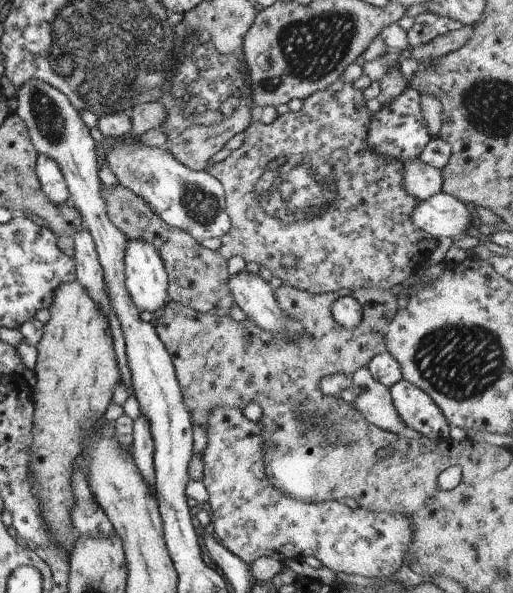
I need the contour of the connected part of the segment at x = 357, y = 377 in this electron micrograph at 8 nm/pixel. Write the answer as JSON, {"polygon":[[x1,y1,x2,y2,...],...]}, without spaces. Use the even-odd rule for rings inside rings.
{"polygon":[[366,367,356,370,351,376,352,388,359,387,361,391,352,405,367,422,401,438,415,440,422,437,400,419,392,405,388,388,378,383]]}

